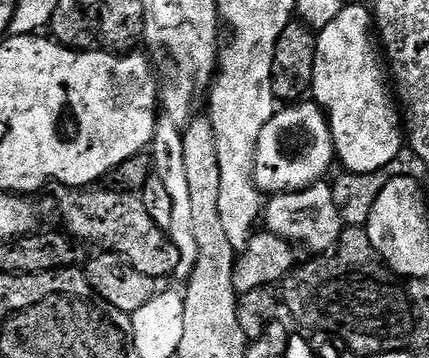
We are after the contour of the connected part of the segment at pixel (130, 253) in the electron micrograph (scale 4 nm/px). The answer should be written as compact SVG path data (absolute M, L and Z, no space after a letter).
M100 186L95 190L64 190L60 196L60 220L63 231L77 241L85 240L88 244L97 244L100 250L120 257L129 264L142 278L160 282L163 276L168 276L175 270L182 259L174 244L169 240L169 234L163 227L156 225L154 217L148 213L146 205L140 201L139 195L130 192L110 192L107 187Z

